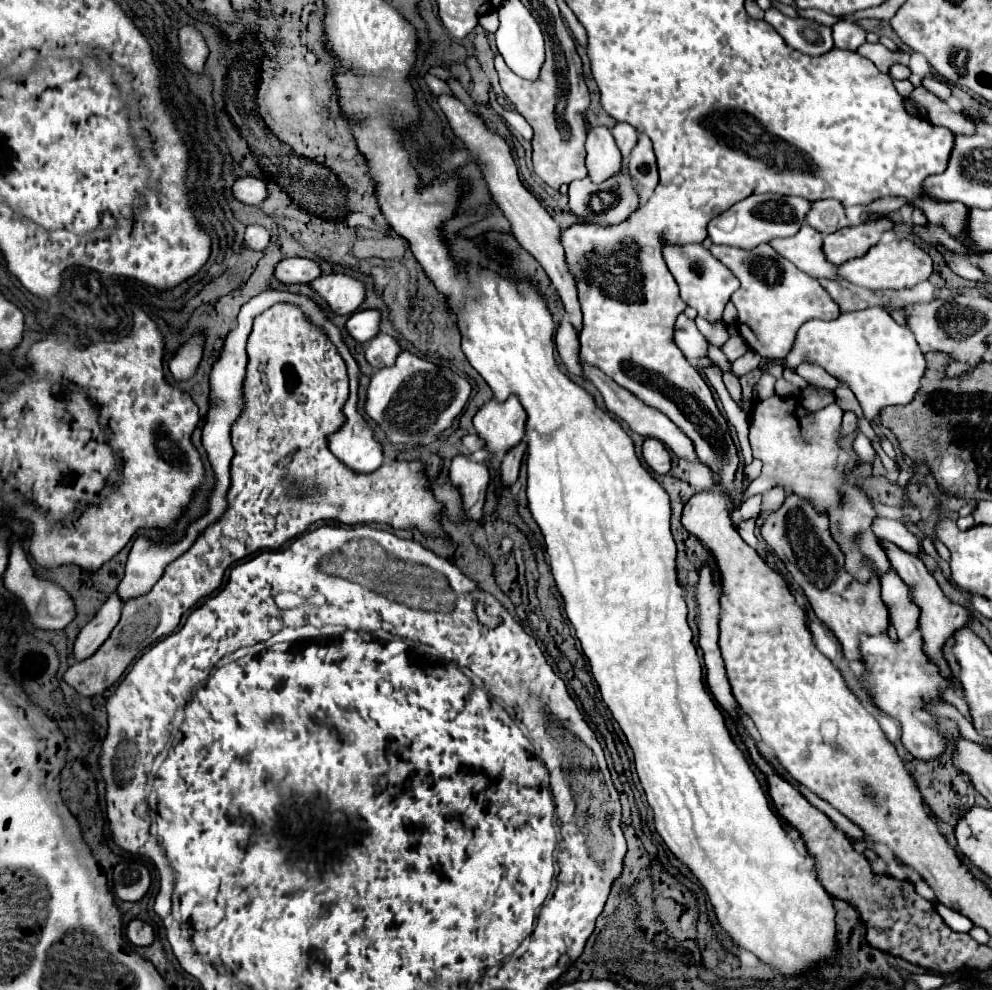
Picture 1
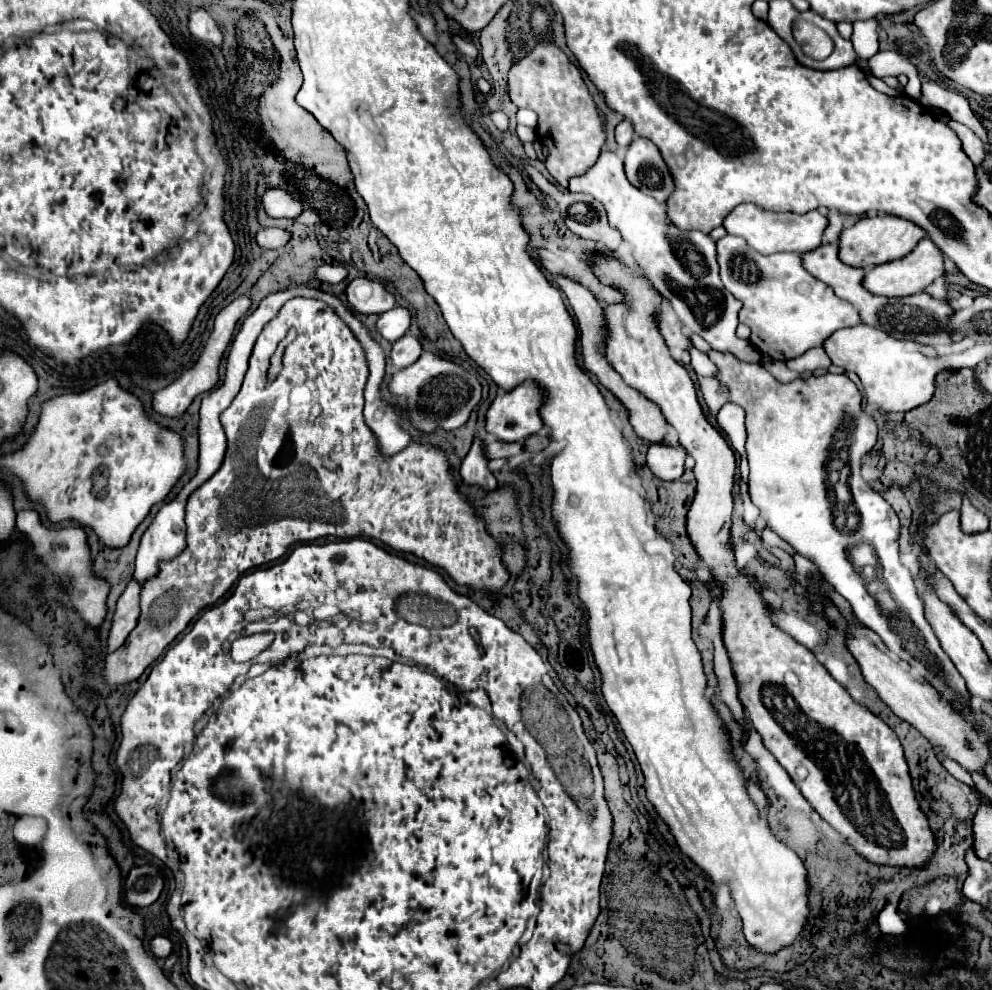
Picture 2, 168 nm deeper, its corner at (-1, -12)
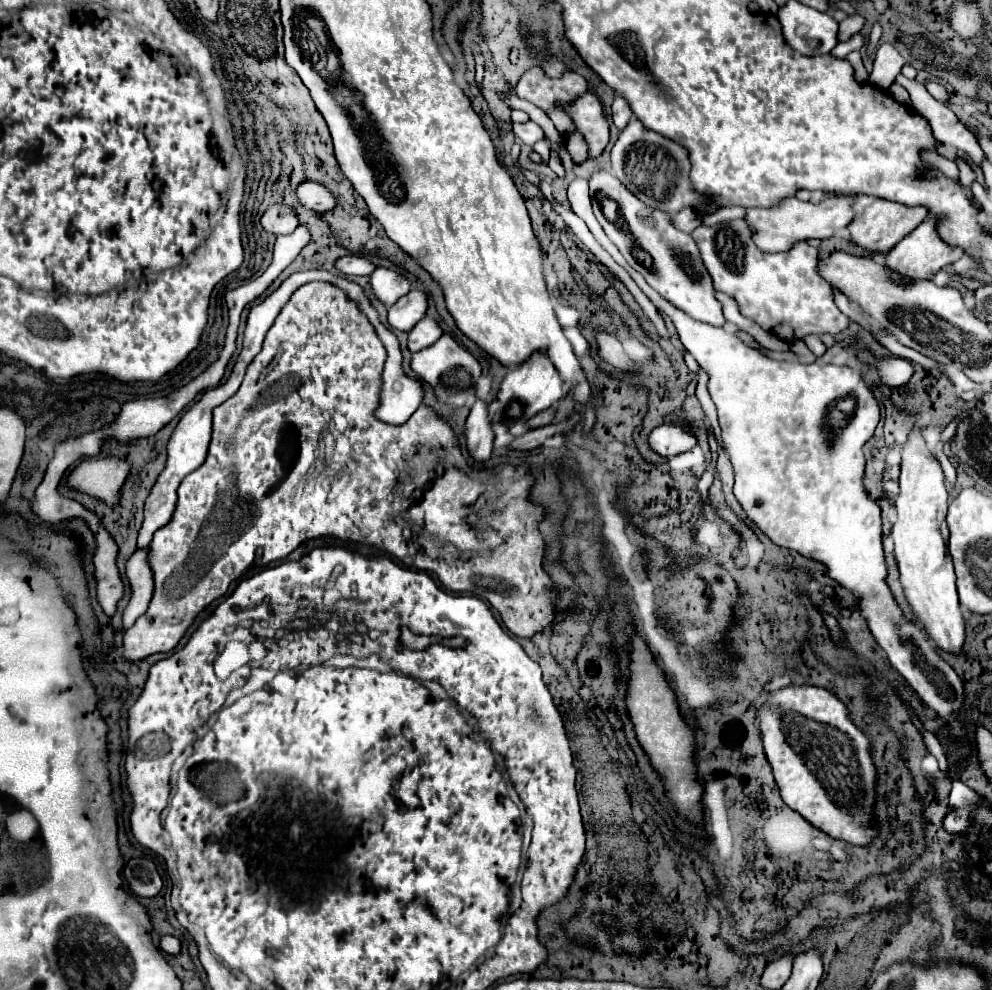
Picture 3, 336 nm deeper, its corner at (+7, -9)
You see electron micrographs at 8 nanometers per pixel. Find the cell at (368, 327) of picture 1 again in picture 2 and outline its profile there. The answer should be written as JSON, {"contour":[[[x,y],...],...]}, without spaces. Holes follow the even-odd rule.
{"contour":[[[392,308],[384,314],[378,316],[378,322],[376,322],[376,332],[388,340],[388,342],[396,342],[398,338],[402,338],[410,326],[410,318],[412,318],[412,312],[408,308]]]}

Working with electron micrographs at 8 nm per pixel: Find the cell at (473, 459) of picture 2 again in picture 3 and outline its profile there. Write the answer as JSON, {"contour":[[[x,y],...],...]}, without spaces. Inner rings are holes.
{"contour":[[[476,399],[466,419],[466,443],[468,443],[470,455],[478,461],[486,461],[492,453],[494,433],[490,429],[488,409],[482,399]]]}

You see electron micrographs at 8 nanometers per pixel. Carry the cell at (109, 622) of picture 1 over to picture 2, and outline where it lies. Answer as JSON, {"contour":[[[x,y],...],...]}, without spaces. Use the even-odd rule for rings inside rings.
{"contour":[[[130,580],[122,596],[118,598],[114,618],[112,618],[112,628],[106,640],[106,652],[114,652],[116,648],[120,648],[126,642],[132,628],[136,626],[136,620],[140,614],[140,606],[138,606],[140,590],[142,590],[140,584],[136,584],[136,580]]]}

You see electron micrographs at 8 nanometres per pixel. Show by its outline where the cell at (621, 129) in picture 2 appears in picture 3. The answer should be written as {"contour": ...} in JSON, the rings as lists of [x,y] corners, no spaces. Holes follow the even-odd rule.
{"contour":[[[616,95],[614,103],[612,103],[612,121],[618,129],[624,129],[628,125],[628,121],[632,119],[632,109],[630,105],[624,101],[624,97]]]}

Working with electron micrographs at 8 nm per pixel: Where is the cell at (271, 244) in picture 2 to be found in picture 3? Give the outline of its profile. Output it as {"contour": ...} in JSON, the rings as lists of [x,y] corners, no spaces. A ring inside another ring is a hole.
{"contour":[[[274,203],[262,217],[262,227],[272,235],[288,235],[298,227],[296,209],[288,203]]]}

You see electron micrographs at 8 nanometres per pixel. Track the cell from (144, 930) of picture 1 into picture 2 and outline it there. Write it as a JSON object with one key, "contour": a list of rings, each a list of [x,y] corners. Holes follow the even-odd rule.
{"contour":[[[154,936],[150,940],[150,950],[152,950],[154,958],[166,958],[170,954],[170,950],[172,950],[172,942],[168,938],[164,938],[164,936]]]}

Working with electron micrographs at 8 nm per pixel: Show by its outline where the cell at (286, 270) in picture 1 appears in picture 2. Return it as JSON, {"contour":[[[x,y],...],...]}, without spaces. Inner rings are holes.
{"contour":[[[324,264],[320,268],[316,268],[314,272],[314,278],[320,280],[320,282],[328,282],[328,284],[336,284],[336,282],[342,282],[346,278],[346,268],[344,266],[336,266],[336,264]]]}

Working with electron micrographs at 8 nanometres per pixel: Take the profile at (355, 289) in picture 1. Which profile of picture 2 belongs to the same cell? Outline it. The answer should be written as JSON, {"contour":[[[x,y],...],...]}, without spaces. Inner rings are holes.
{"contour":[[[372,278],[352,280],[344,290],[344,298],[354,314],[384,314],[396,306],[394,294]]]}

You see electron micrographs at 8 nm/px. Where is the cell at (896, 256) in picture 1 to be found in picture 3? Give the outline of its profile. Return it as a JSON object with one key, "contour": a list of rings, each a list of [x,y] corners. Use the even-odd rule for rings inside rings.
{"contour":[[[928,217],[924,223],[920,223],[912,233],[908,233],[888,255],[886,255],[886,265],[890,269],[894,269],[896,273],[914,277],[914,279],[932,279],[934,273],[954,261],[958,261],[964,255],[964,249],[960,247],[952,247],[948,243],[944,243],[940,239],[940,235],[936,233],[936,225],[938,219],[936,217]]]}

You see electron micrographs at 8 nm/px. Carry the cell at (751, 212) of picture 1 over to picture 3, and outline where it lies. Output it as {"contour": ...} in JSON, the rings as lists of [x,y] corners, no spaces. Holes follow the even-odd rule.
{"contour":[[[830,195],[818,205],[804,203],[796,197],[788,197],[784,205],[776,205],[776,209],[748,209],[746,221],[754,229],[754,243],[762,251],[786,251],[796,241],[804,239],[826,239],[832,237],[836,229],[846,227],[854,217],[854,201],[856,197],[848,195]]]}

